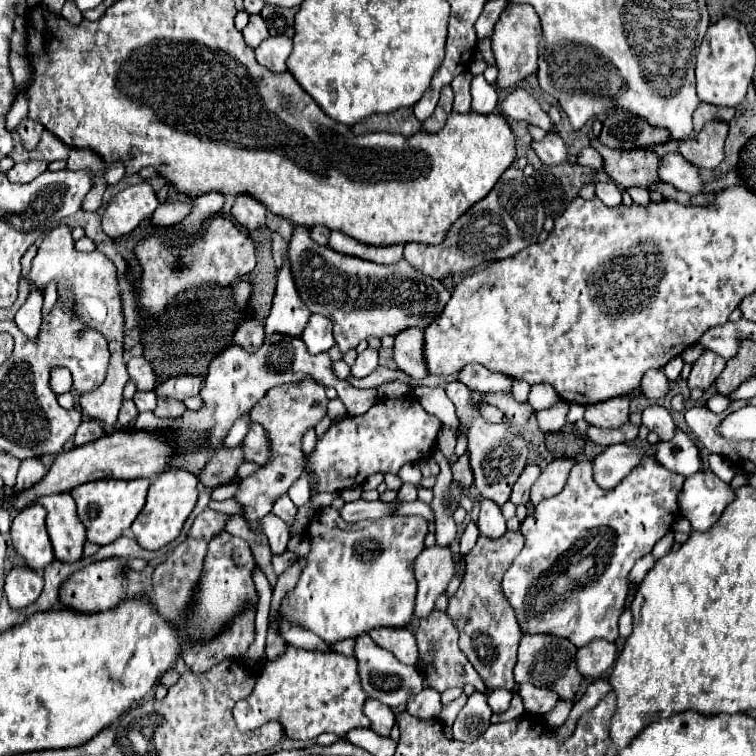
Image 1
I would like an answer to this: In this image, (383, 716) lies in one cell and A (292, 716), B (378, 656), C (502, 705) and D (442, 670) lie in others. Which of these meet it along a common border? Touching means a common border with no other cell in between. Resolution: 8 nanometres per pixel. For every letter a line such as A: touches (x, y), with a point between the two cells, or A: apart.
A: touches (365, 714)
B: touches (380, 702)
C: apart
D: apart

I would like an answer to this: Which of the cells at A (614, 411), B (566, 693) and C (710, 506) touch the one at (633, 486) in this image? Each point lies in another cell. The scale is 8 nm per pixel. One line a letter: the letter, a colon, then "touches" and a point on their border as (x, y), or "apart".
A: apart
B: touches (554, 635)
C: touches (678, 495)

